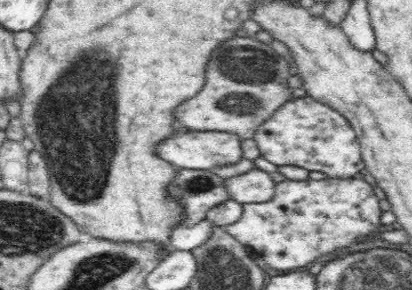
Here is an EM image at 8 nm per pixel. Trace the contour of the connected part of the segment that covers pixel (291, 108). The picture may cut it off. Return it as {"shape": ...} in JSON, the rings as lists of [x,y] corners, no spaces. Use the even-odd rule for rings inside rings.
{"shape":[[[308,95],[287,101],[268,121],[259,125],[253,139],[262,157],[273,165],[296,165],[308,171],[322,171],[328,178],[358,176],[365,169],[361,146],[349,121],[331,106]]]}

